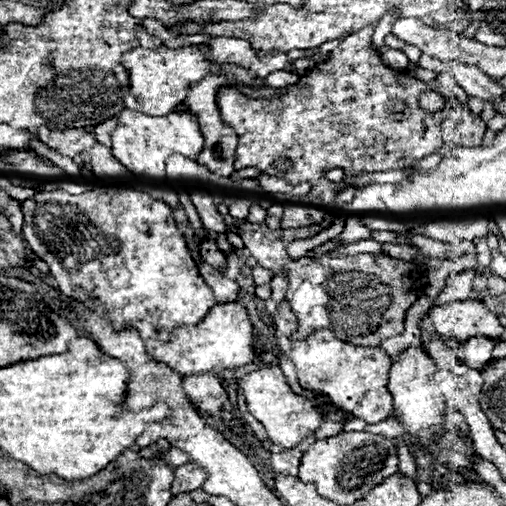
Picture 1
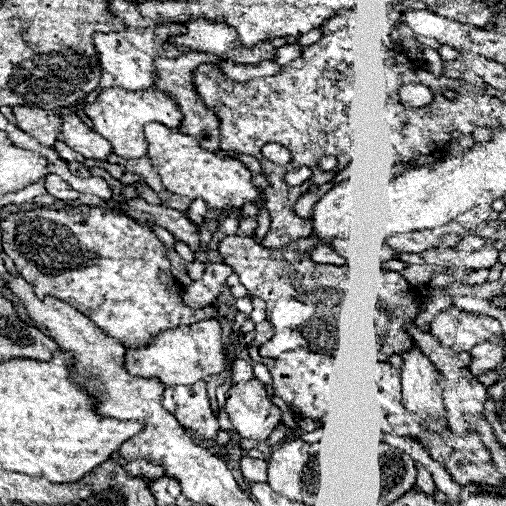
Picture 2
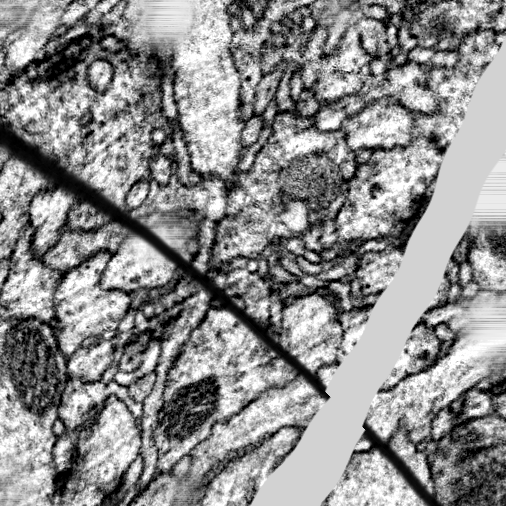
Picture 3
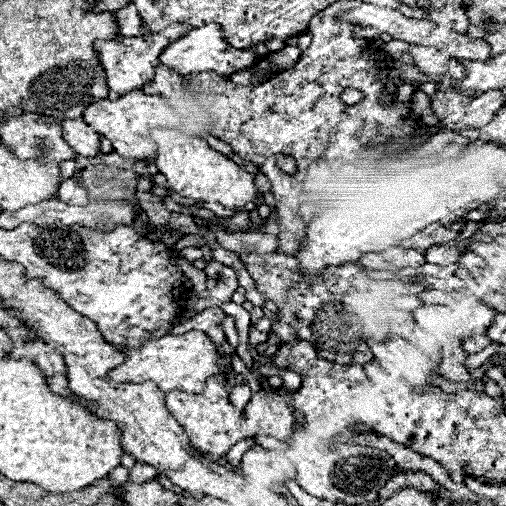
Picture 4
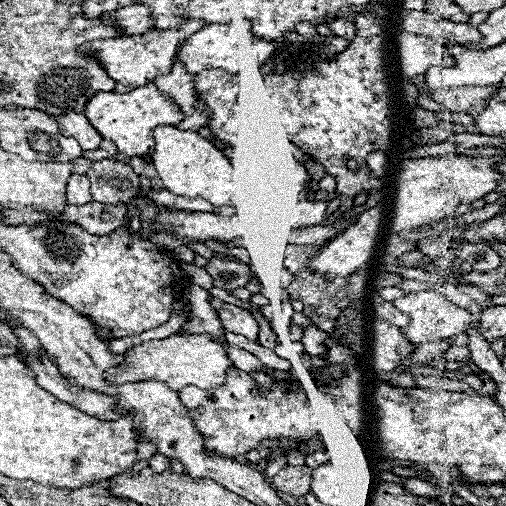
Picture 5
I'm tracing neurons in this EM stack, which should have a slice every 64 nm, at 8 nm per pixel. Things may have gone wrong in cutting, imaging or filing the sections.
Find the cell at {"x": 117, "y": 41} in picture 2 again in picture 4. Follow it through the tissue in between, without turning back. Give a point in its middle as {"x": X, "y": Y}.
{"x": 128, "y": 63}

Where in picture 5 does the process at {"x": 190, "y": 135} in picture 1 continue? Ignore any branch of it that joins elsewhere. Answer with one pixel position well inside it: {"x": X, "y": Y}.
{"x": 129, "y": 119}

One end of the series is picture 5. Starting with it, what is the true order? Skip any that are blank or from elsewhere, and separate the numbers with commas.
5, 4, 3, 2, 1

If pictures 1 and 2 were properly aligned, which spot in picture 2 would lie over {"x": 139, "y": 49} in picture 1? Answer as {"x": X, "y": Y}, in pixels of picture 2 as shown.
{"x": 116, "y": 31}

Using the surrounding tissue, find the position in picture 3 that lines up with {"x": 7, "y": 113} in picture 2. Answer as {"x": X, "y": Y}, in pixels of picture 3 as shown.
{"x": 65, "y": 424}

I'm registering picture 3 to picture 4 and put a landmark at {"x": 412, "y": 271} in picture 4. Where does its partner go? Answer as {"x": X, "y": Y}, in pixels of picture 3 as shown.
{"x": 277, "y": 92}

